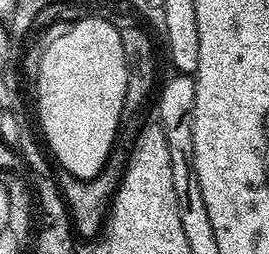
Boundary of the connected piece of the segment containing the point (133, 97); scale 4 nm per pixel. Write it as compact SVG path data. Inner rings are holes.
M141 28L137 33L125 33L125 48L129 49L129 61L127 67L127 91L125 92L125 102L121 112L121 124L116 141L113 143L113 150L109 152L109 158L105 165L94 177L81 179L81 189L59 189L61 196L68 208L69 219L72 224L72 232L78 238L93 237L102 232L103 222L107 217L107 210L113 200L113 194L117 192L117 187L121 183L121 174L125 172L125 167L133 148L133 138L139 128L137 122L137 112L141 109L141 104L145 101L145 96L153 89L153 54L155 53L154 42L145 45L145 38L149 36Z

